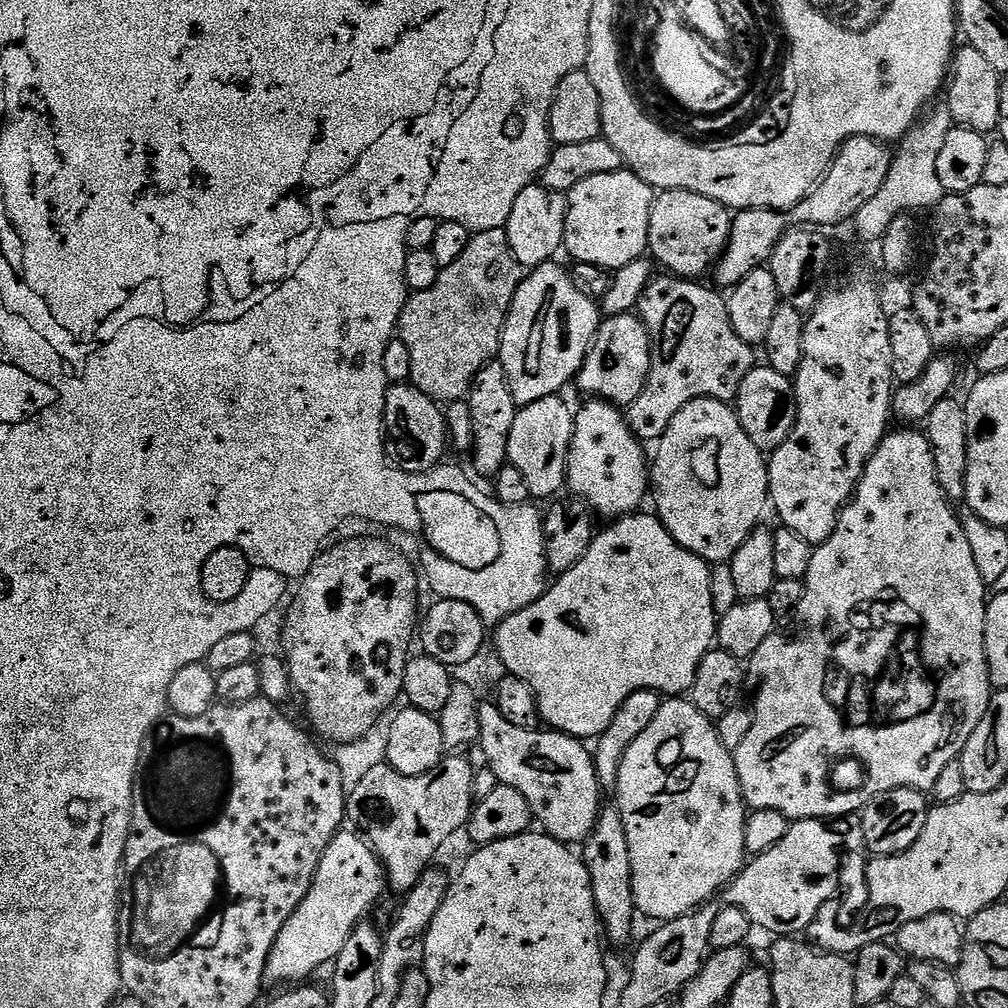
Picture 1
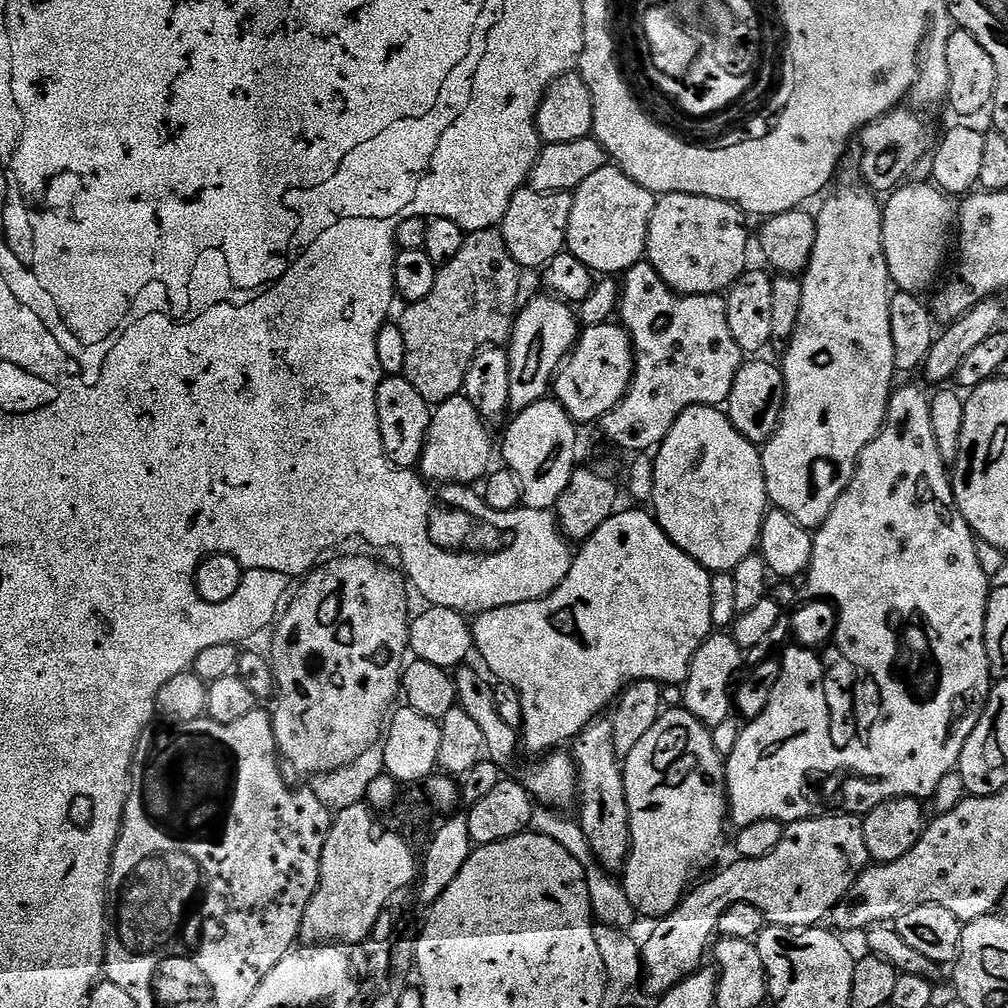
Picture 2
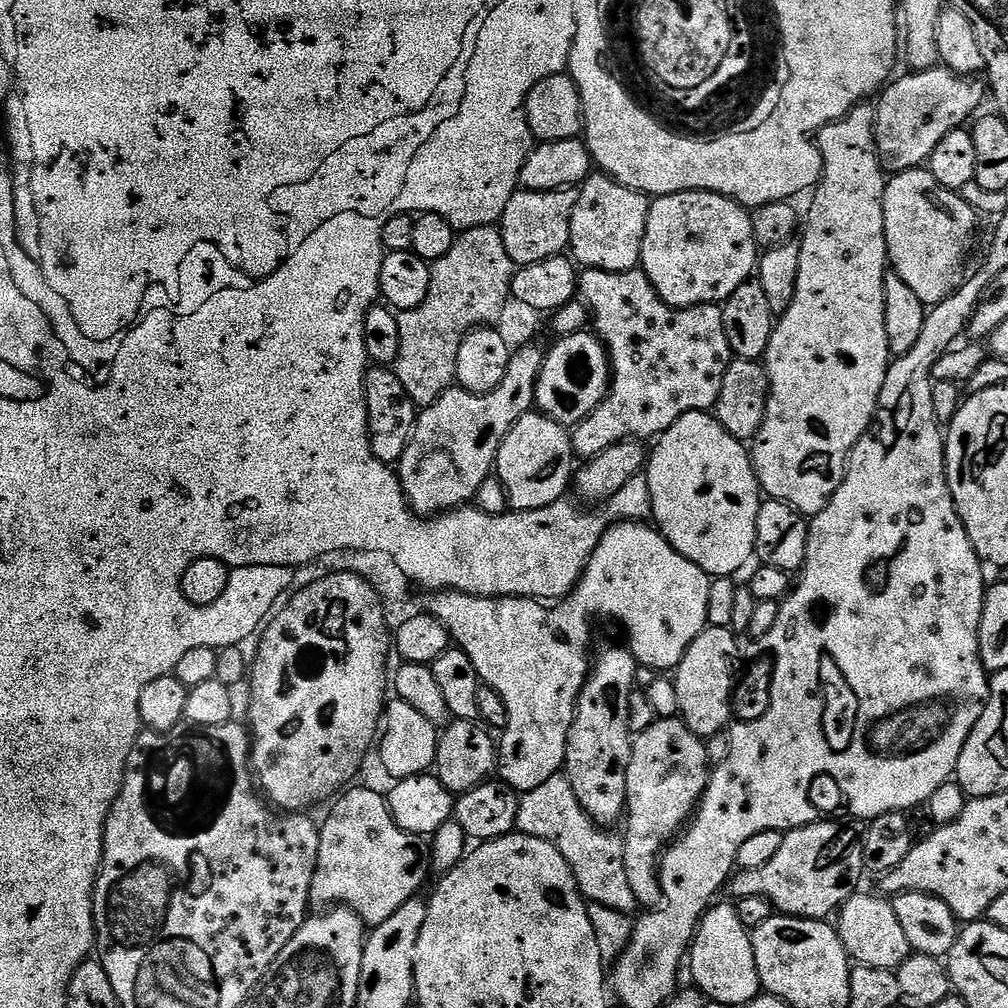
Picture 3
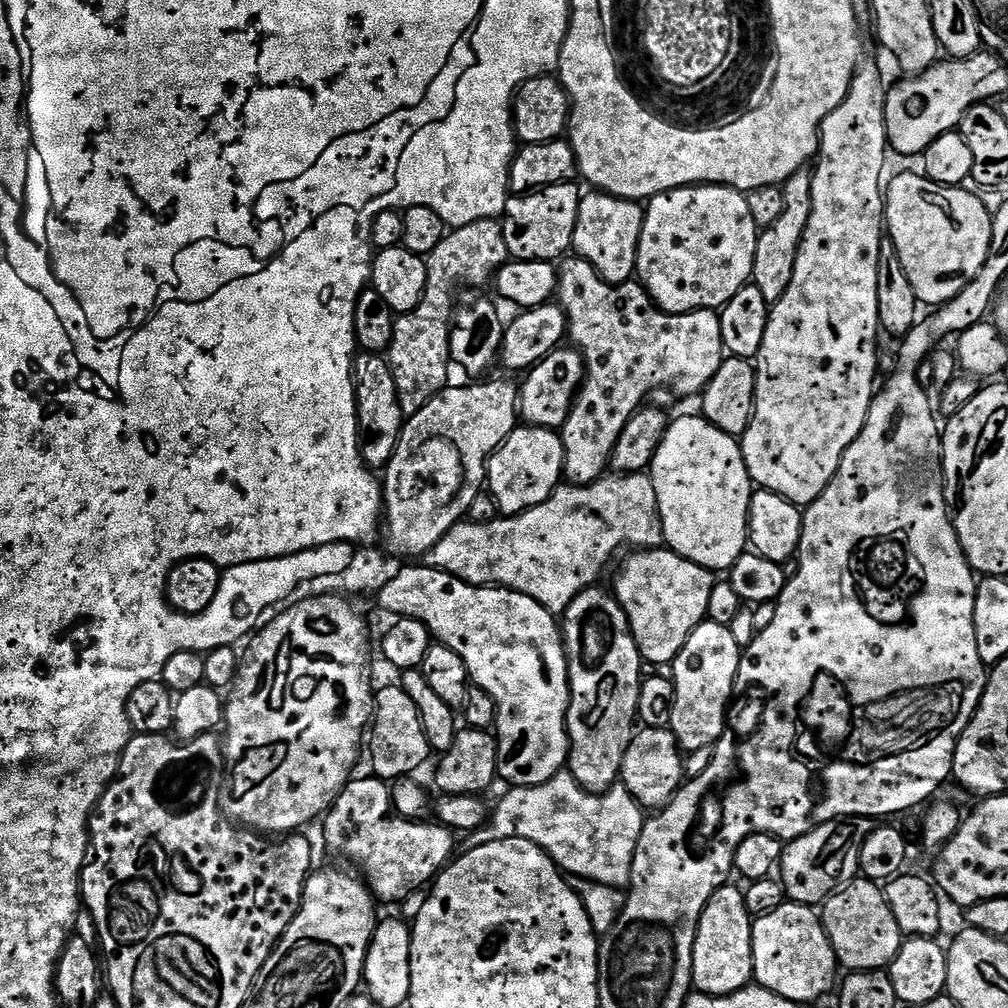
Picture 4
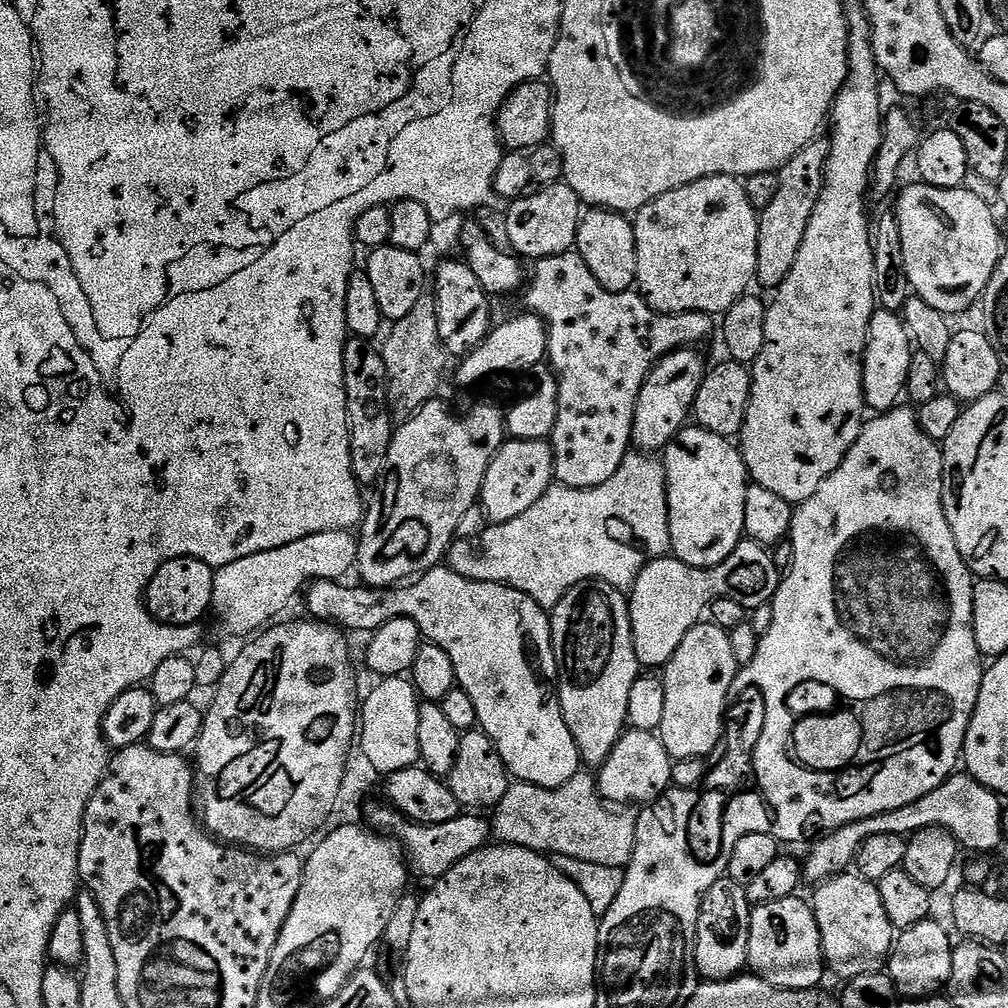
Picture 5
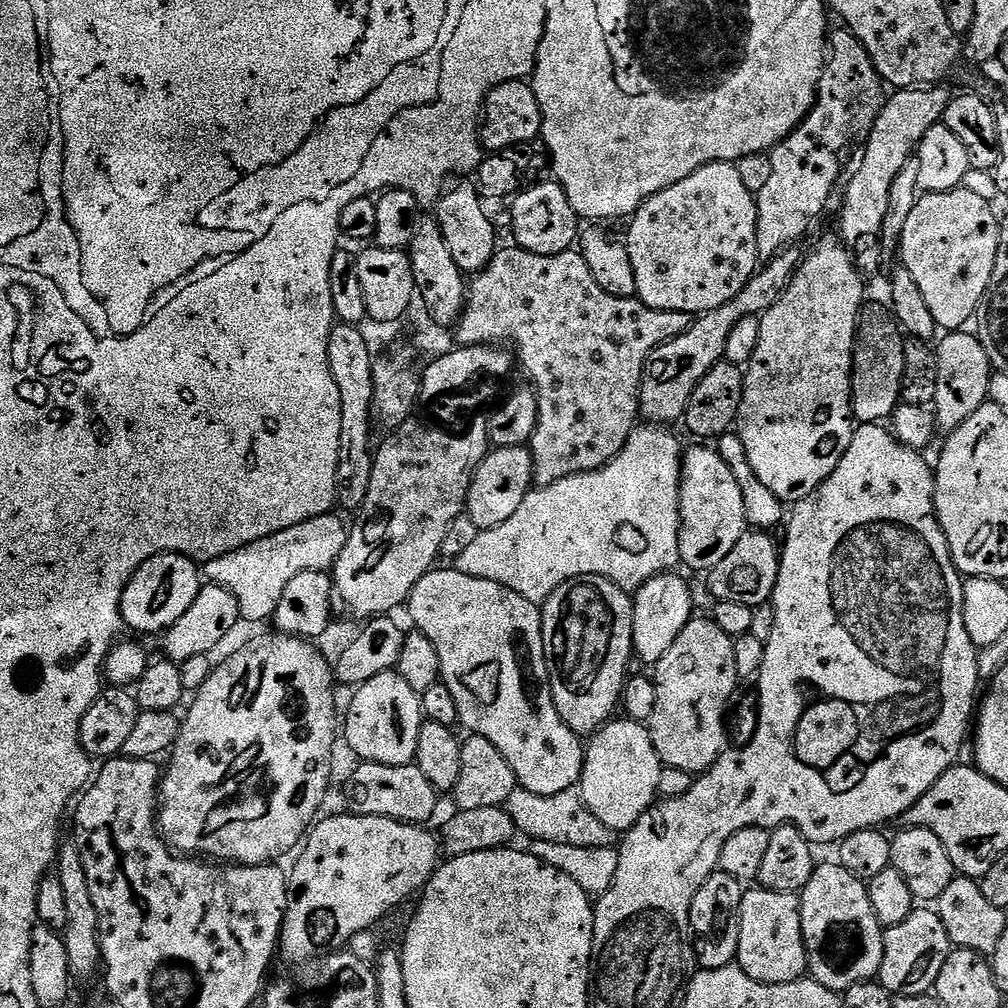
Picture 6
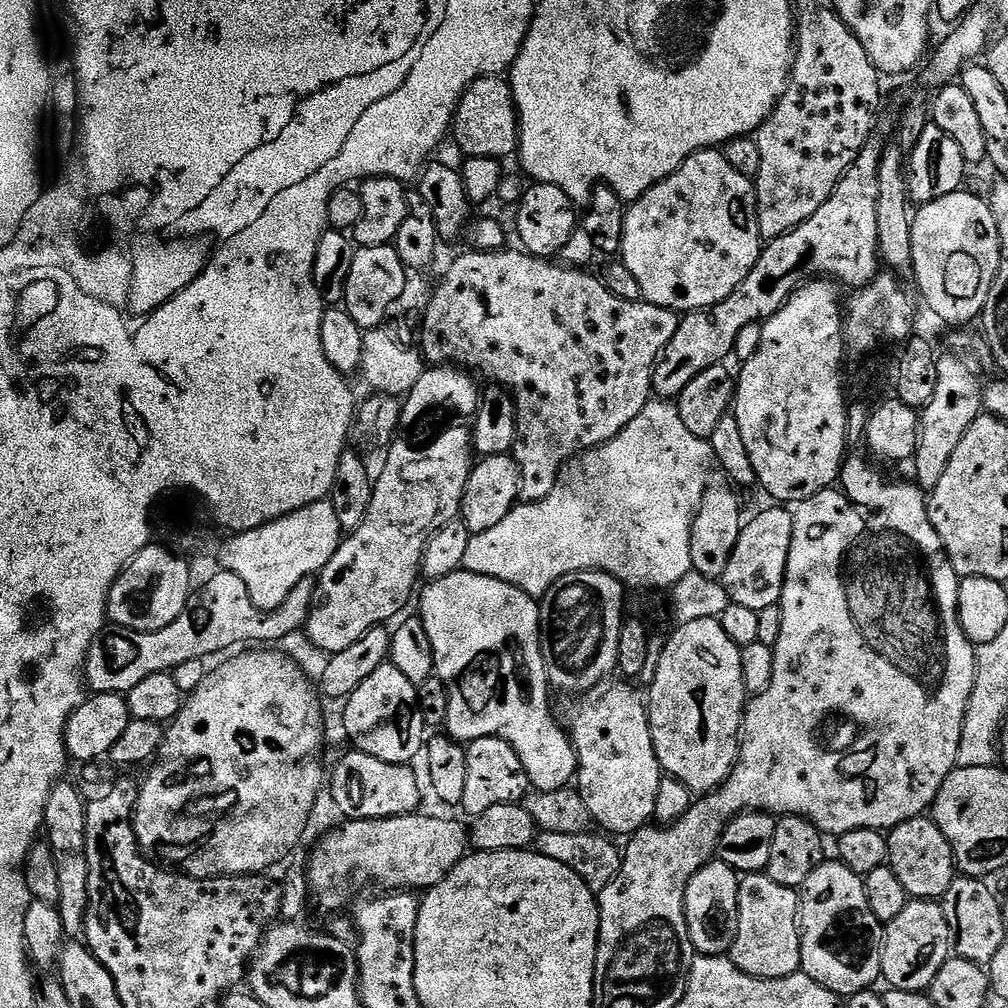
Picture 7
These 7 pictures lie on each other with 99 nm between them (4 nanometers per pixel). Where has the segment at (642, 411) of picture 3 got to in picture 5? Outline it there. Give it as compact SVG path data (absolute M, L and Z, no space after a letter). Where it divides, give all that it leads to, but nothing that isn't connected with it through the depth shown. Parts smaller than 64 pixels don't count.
M575 250L563 252L557 256L547 256L545 260L535 261L533 268L536 269L533 272L531 269L530 279L523 289L522 297L524 296L525 302L528 303L527 307L544 319L544 325L548 327L548 355L546 360L549 365L552 363L550 368L557 379L556 385L558 386L556 421L550 437L552 453L554 454L554 470L556 471L554 480L557 485L565 488L597 488L602 486L602 482L610 482L610 478L614 478L614 474L618 474L618 466L622 466L622 462L630 454L630 449L633 447L632 427L634 426L636 399L650 374L650 370L663 356L668 356L679 348L696 346L699 340L706 339L712 332L713 317L707 312L677 312L675 314L656 312L644 301L644 297L640 295L639 291L611 292L606 290L600 285L598 278L594 278L594 274L590 274L590 266L586 266L586 262L582 262L579 252Z

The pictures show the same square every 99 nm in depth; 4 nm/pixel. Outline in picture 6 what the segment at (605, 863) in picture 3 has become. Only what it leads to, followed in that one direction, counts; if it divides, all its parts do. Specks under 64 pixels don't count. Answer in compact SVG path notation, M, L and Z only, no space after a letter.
M577 787L548 796L517 788L504 807L514 819L517 831L529 839L586 847L611 847L616 840L615 831L590 813Z

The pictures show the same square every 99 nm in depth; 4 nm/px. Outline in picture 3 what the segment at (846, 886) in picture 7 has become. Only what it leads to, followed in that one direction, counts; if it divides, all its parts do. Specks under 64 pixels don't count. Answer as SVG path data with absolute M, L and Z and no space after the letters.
M857 891L838 909L840 921L835 921L835 930L842 938L842 946L856 964L895 970L913 955L912 947L910 942L906 942L906 934L902 931L891 903L883 895L871 896L864 891Z

